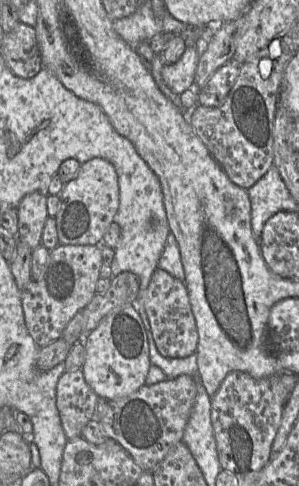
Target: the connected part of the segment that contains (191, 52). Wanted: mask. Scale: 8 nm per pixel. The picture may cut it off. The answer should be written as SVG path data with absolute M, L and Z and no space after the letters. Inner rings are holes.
M188 45L177 62L164 65L162 77L173 92L181 95L194 87L199 57L196 45Z

